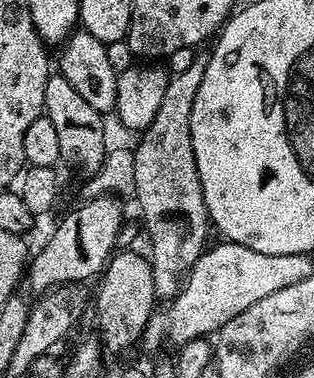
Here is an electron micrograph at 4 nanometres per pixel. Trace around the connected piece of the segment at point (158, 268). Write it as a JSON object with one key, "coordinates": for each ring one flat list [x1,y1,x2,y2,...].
{"coordinates":[[194,55,192,66,168,77,169,85,158,113,140,137,142,140,132,149,135,162,132,191,137,192,137,204,149,227,155,290,161,298,172,298,181,291,197,260,206,251,205,235,211,232,209,211,191,142,191,110,208,61,208,55]]}

